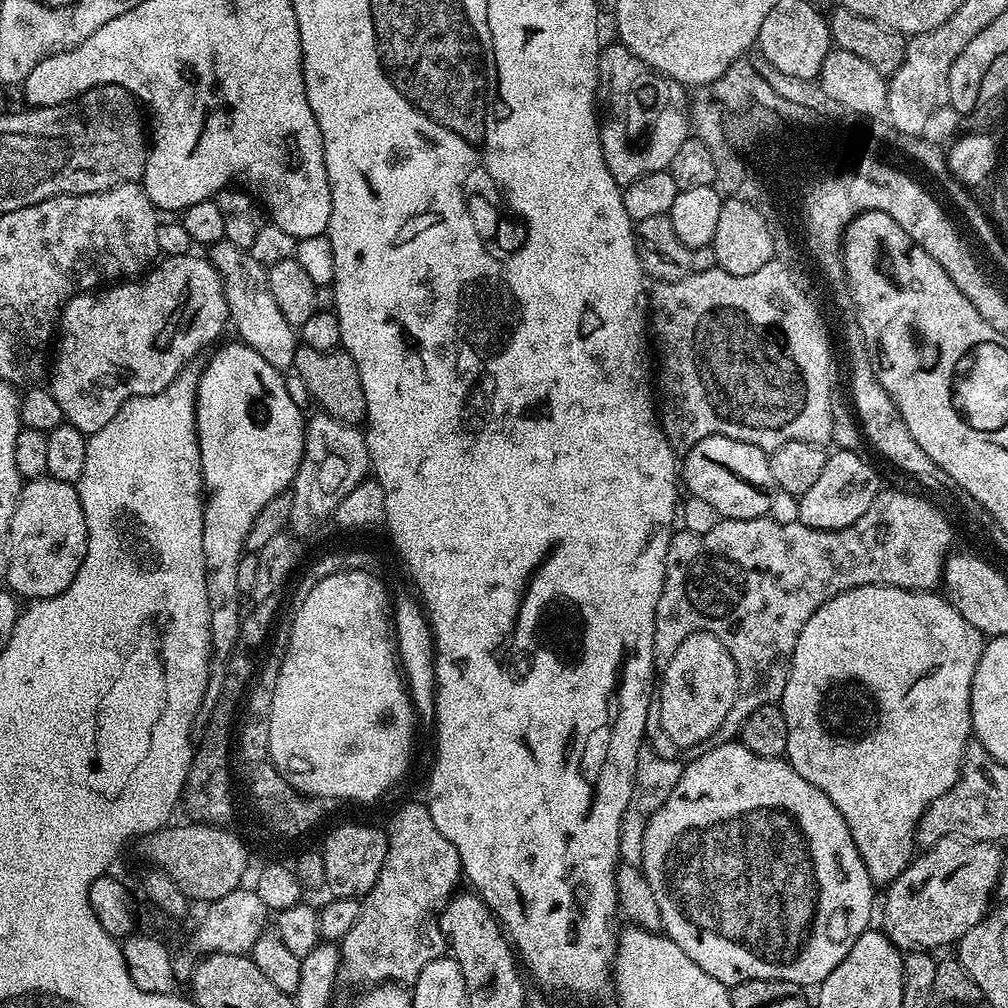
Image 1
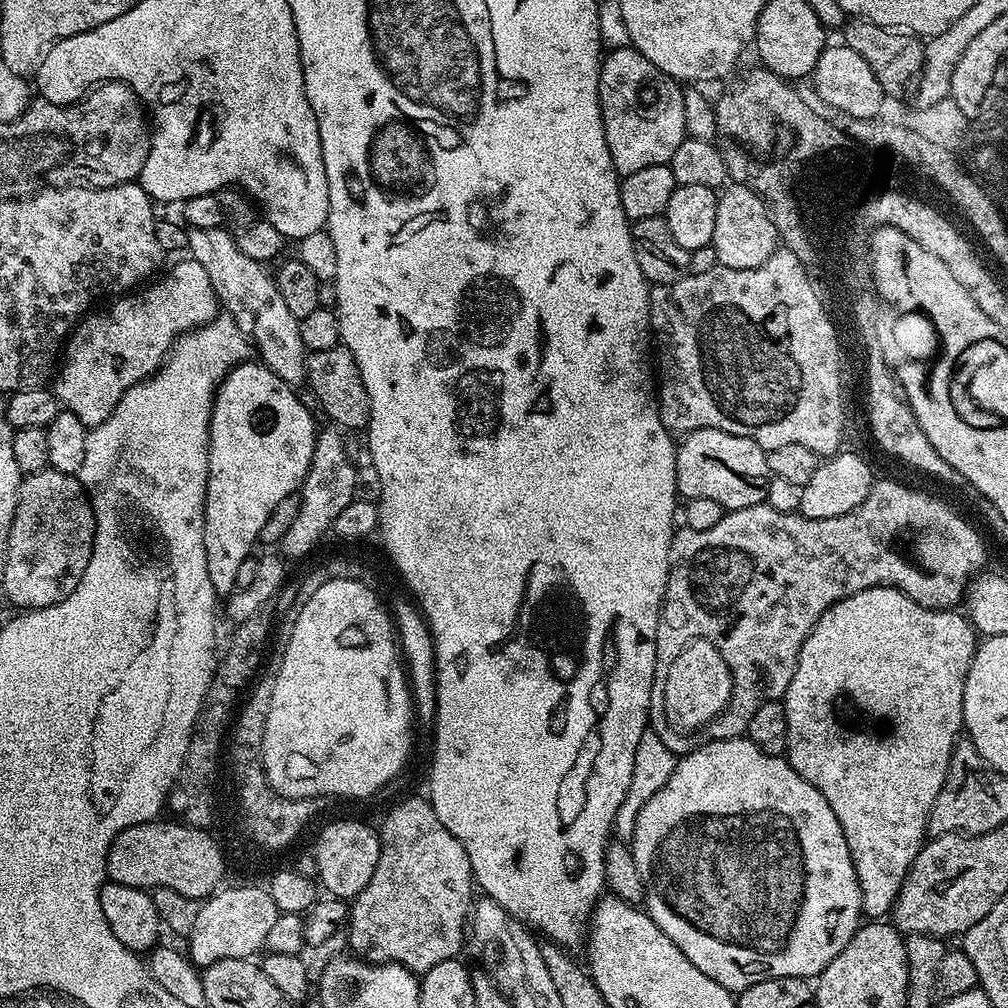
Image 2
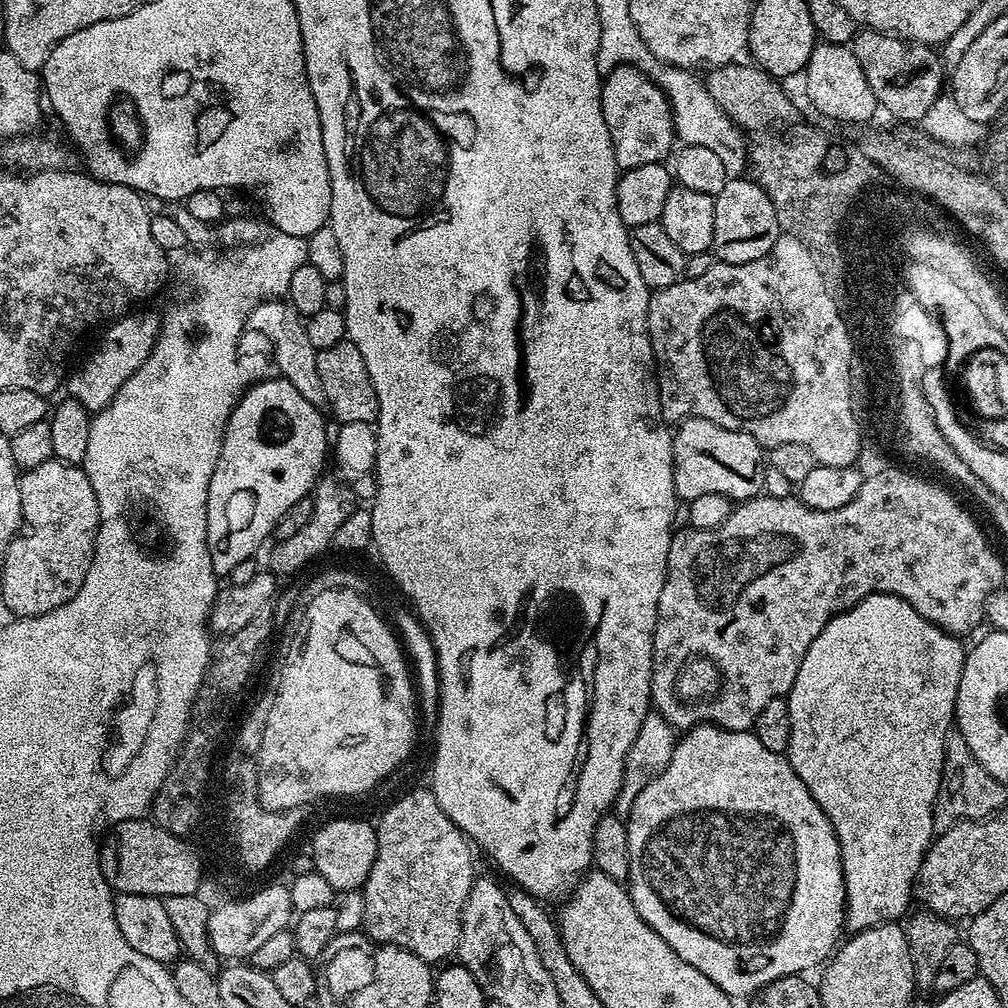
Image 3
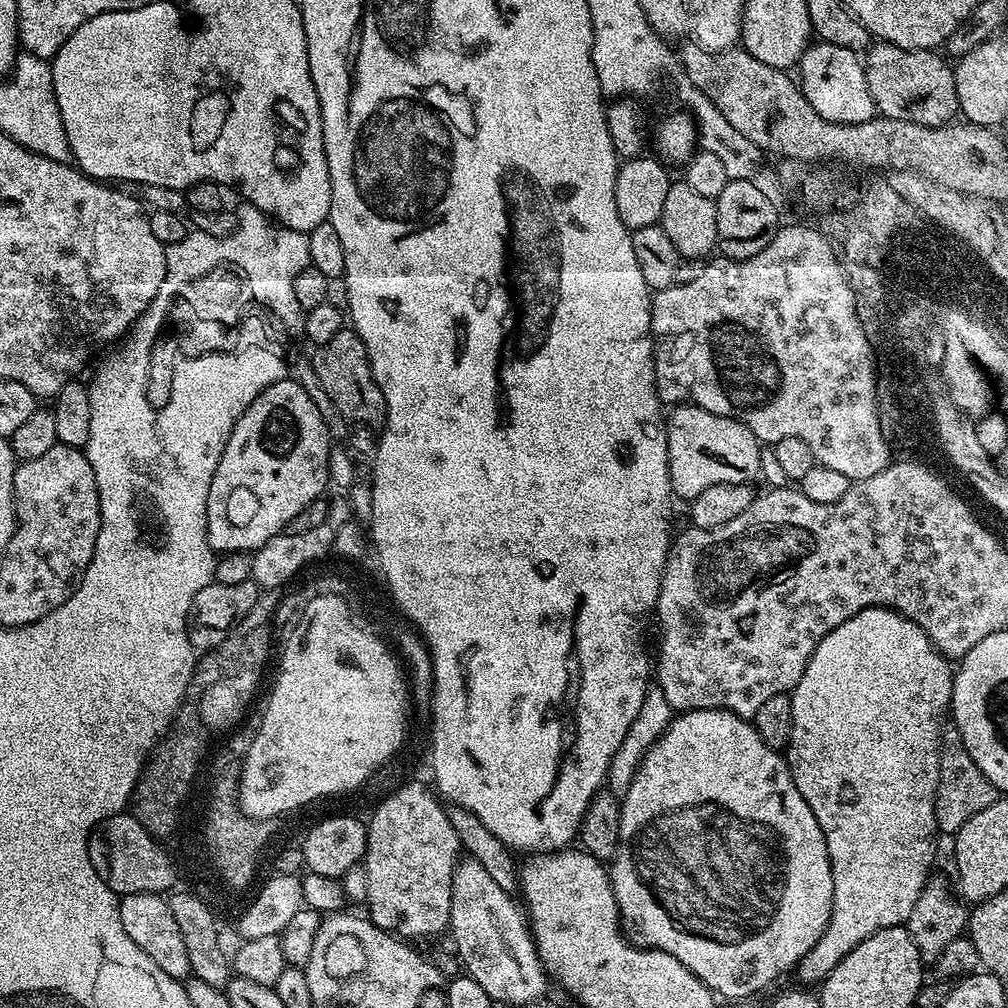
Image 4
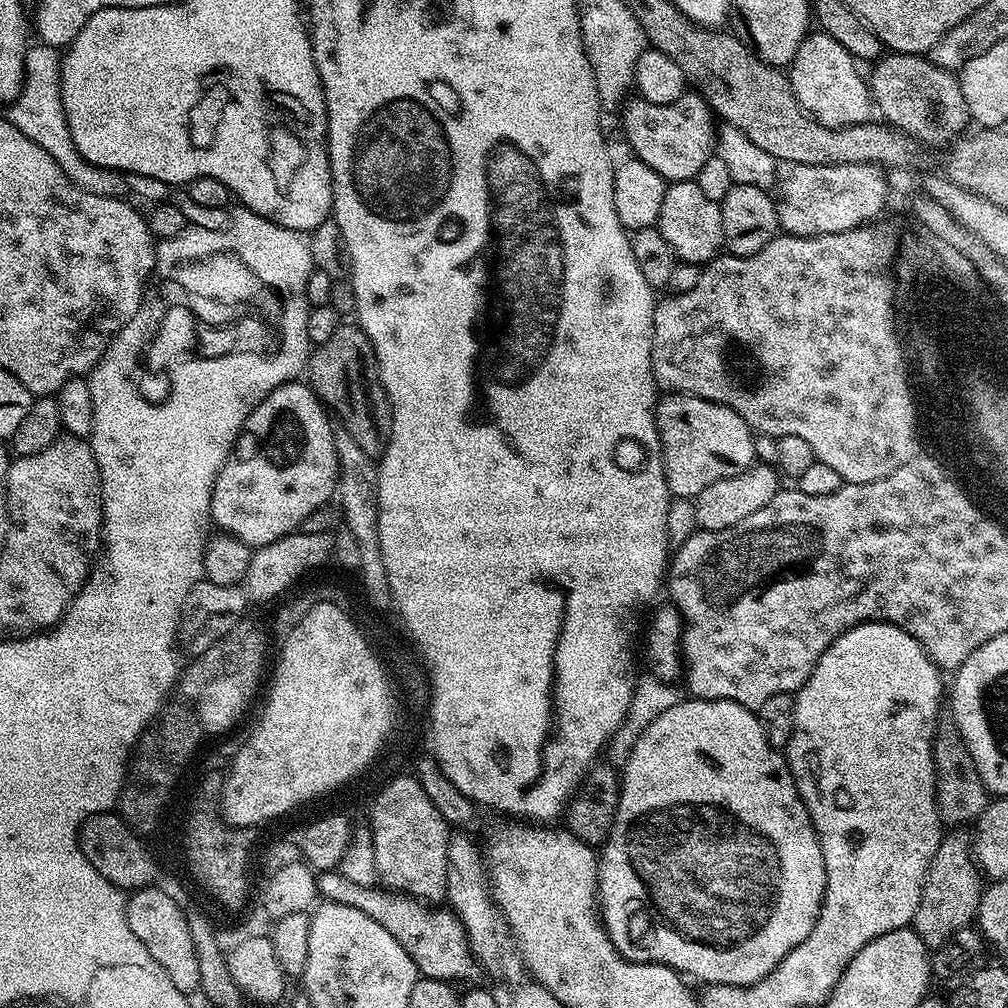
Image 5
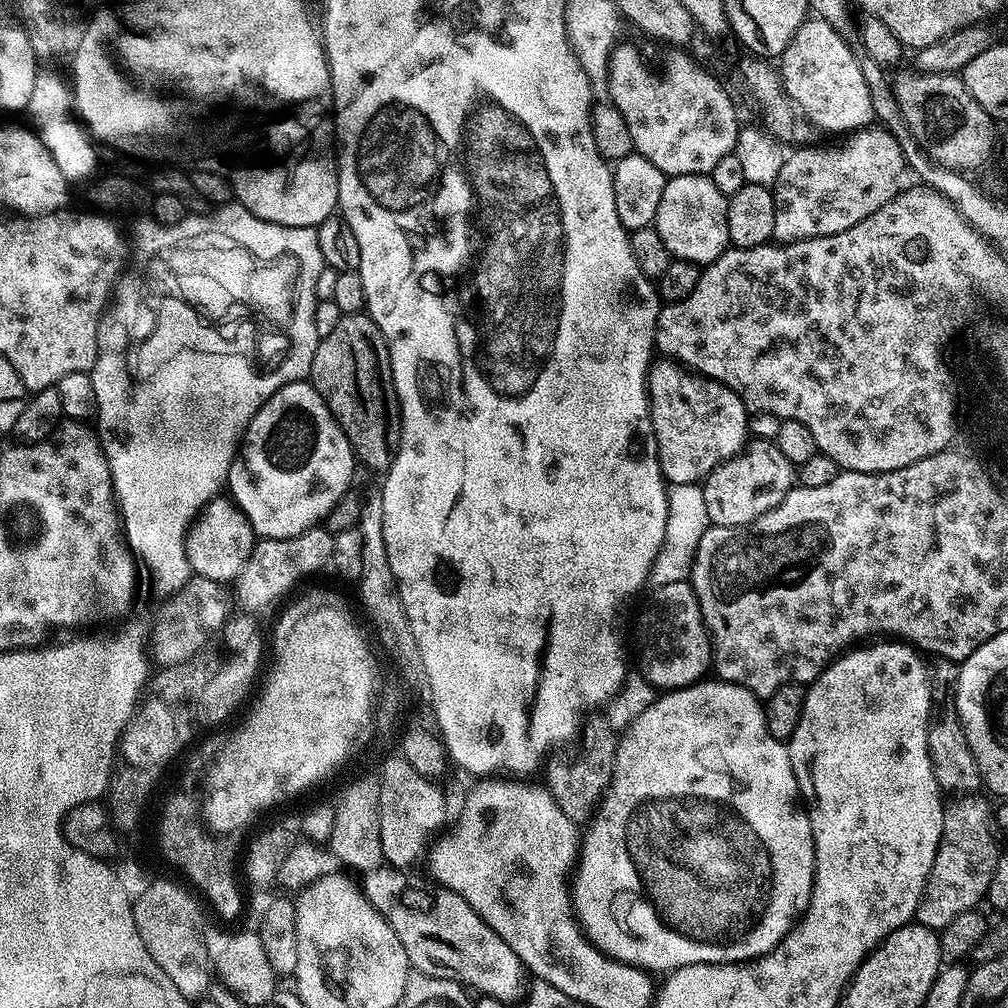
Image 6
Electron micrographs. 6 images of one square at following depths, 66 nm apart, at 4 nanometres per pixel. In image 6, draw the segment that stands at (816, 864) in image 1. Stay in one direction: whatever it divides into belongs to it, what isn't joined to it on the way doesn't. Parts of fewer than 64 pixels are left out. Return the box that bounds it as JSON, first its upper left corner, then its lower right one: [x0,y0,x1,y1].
[571,684,816,974]

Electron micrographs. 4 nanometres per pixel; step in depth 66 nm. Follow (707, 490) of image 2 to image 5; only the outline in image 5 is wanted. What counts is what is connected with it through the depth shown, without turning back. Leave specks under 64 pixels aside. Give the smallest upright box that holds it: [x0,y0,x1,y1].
[656,392,757,498]

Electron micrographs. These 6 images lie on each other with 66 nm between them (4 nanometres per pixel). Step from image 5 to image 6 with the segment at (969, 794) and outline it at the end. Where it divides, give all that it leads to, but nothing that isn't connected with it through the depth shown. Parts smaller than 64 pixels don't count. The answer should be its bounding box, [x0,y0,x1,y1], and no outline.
[928,658,982,794]

